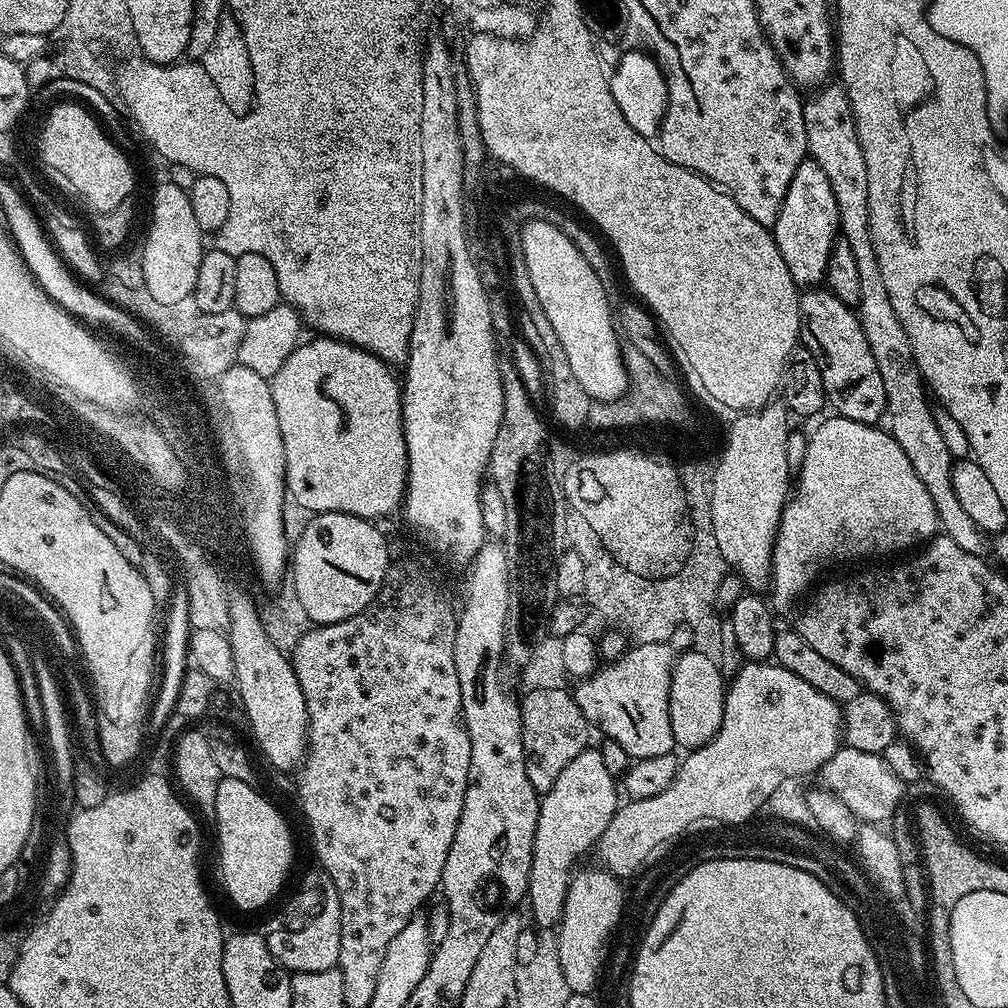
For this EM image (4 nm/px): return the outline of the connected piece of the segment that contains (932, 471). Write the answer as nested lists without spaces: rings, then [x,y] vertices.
[[[829,82],[809,96],[812,97],[804,100],[808,156],[818,162],[818,166],[822,166],[830,182],[834,202],[838,202],[839,235],[850,246],[858,265],[862,294],[858,315],[862,334],[866,334],[866,342],[870,342],[870,354],[874,354],[874,363],[878,365],[878,374],[882,374],[882,386],[886,386],[887,431],[898,442],[898,446],[902,446],[906,458],[910,458],[910,466],[914,466],[922,486],[926,486],[930,493],[934,510],[940,519],[939,527],[954,542],[958,542],[962,550],[975,556],[984,556],[989,551],[989,541],[974,518],[962,510],[958,494],[954,494],[953,456],[938,430],[933,405],[928,405],[930,393],[924,383],[924,376],[918,370],[914,350],[910,350],[910,338],[906,338],[906,330],[902,330],[902,322],[898,322],[898,314],[894,314],[894,306],[890,306],[890,294],[886,294],[886,282],[882,282],[882,270],[878,270],[878,258],[874,254],[870,234],[870,181],[866,178],[866,158],[862,154],[862,142],[858,142],[858,130],[854,126],[848,92],[843,83]]]

